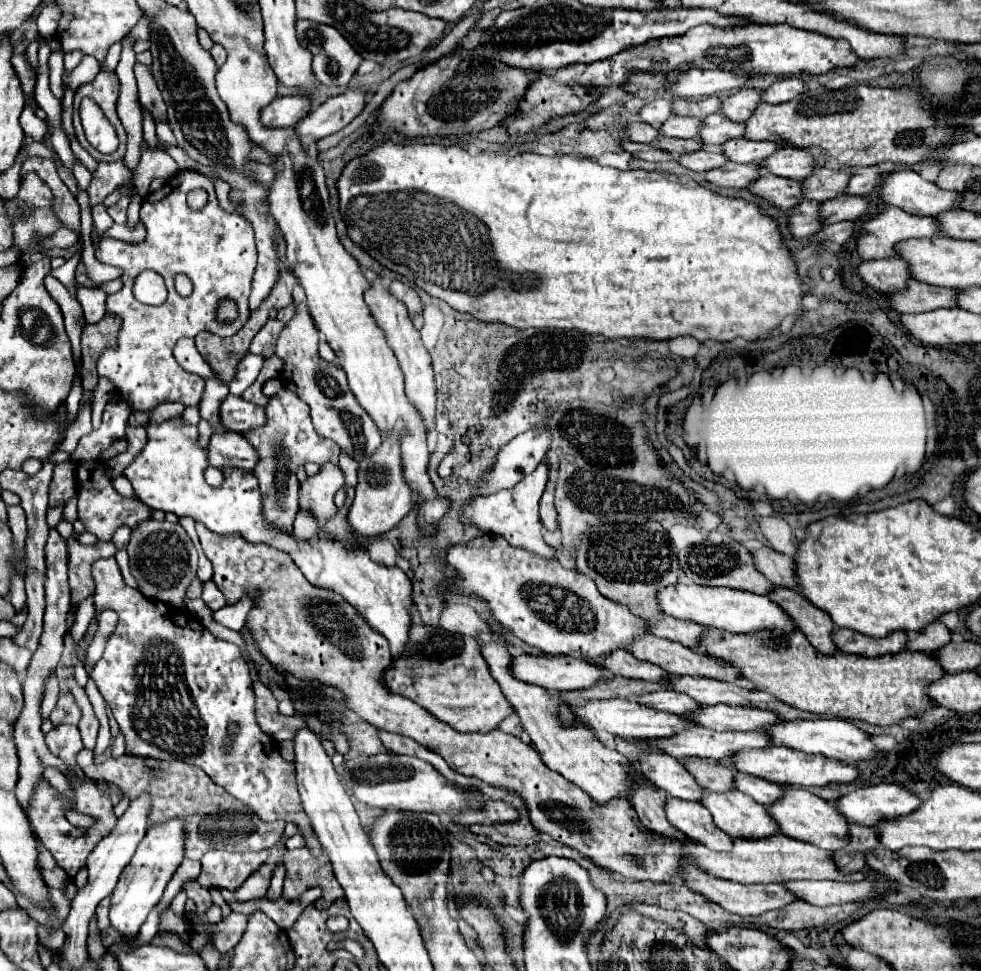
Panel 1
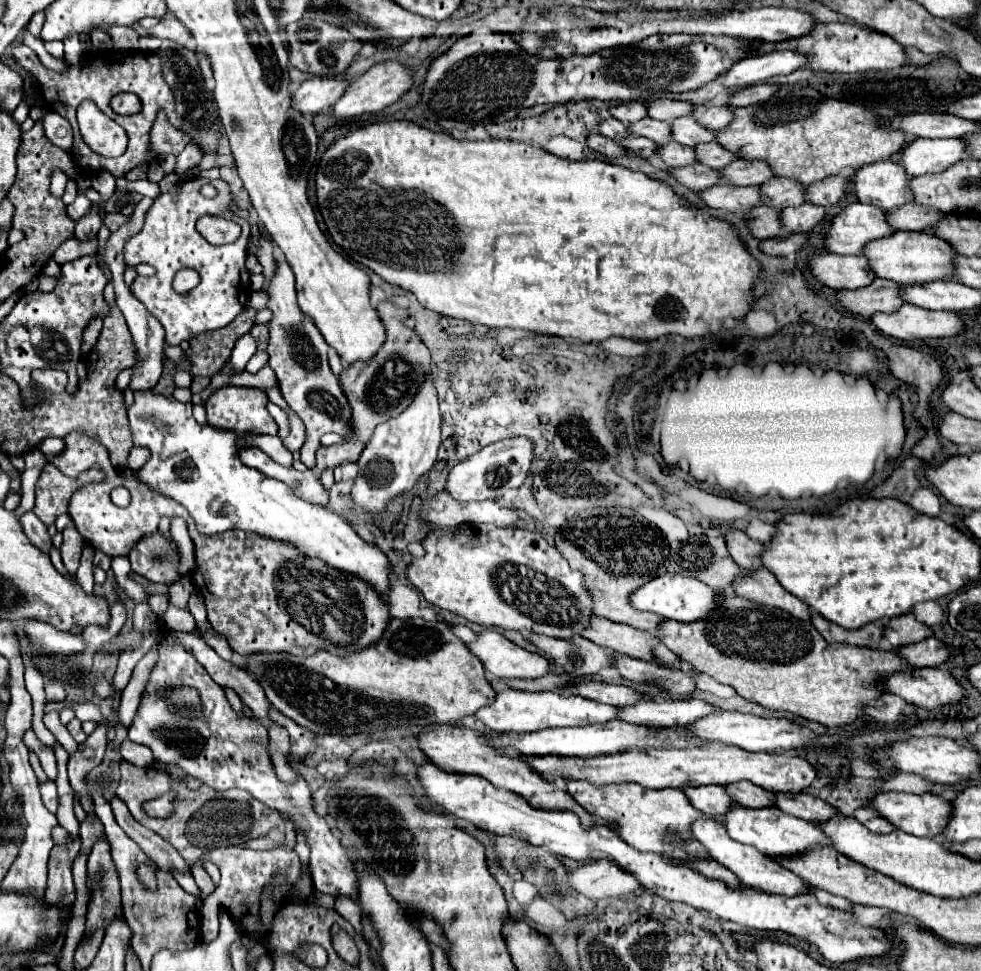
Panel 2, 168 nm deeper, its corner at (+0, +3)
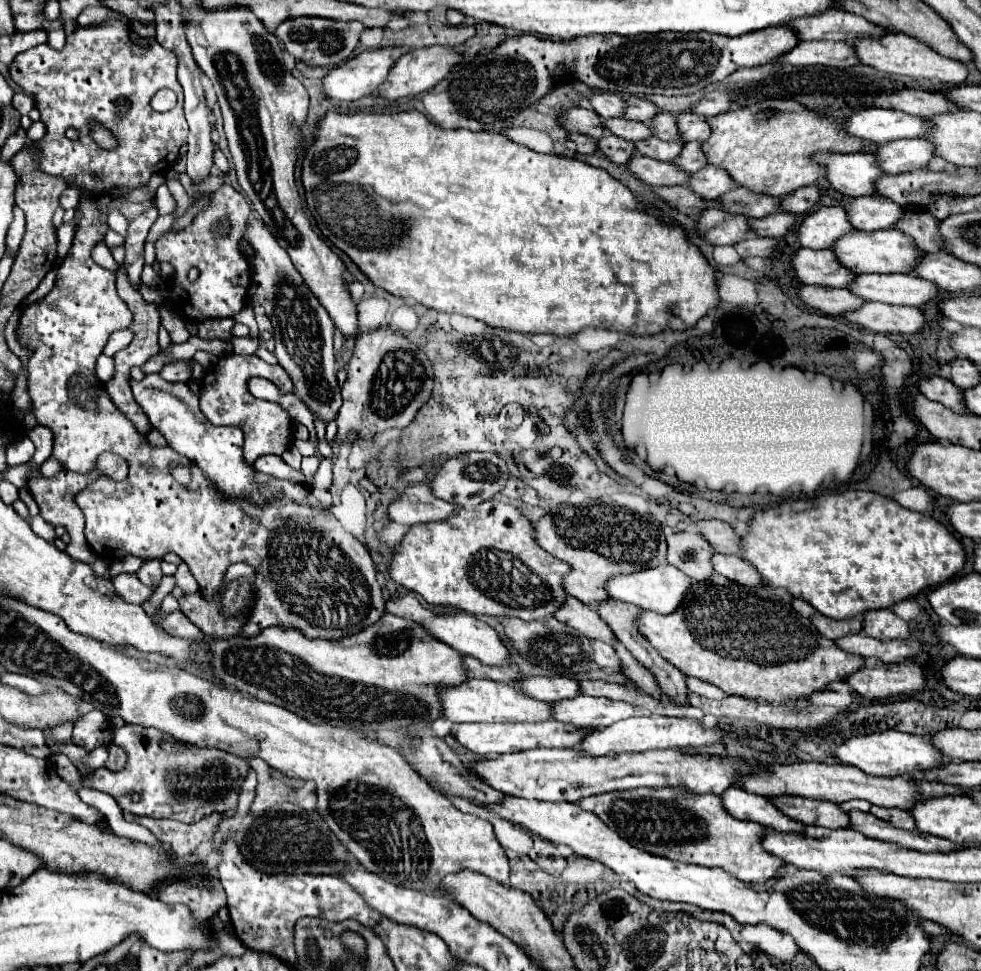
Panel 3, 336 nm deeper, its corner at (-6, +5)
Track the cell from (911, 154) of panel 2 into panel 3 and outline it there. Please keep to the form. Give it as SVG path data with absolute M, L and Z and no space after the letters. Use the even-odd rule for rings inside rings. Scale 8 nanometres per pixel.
M927 138L893 140L877 150L877 158L887 174L905 174L927 168L935 158L935 146Z

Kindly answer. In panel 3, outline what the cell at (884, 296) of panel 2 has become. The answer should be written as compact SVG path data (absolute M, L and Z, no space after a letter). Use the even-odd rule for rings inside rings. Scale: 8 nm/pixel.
M803 286L799 296L805 300L805 304L809 304L829 316L841 316L841 314L845 314L849 310L857 310L865 304L865 300L855 298L855 294L849 294L847 288Z

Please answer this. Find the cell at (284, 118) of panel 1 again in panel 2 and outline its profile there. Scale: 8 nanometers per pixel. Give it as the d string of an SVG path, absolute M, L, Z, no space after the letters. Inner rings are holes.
M309 78L301 84L297 92L293 92L293 108L299 112L323 112L331 108L345 94L351 80L345 78Z

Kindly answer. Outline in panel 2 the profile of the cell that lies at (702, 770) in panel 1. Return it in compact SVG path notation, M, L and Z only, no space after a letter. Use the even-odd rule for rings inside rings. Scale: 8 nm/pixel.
M739 782L739 784L729 784L725 786L729 796L735 798L741 806L745 808L767 808L775 806L775 796L751 782Z

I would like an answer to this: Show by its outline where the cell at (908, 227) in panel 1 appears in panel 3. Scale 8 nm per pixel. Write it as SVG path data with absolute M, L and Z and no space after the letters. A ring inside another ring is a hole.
M821 206L803 220L799 228L799 238L801 246L821 250L833 248L833 242L837 242L837 238L843 238L849 232L855 232L855 228L849 222L849 214L843 206Z

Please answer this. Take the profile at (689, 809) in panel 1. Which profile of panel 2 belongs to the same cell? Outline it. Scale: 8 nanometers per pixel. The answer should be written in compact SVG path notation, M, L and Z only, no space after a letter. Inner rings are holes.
M697 820L691 830L695 832L695 838L711 852L711 856L717 862L721 862L725 868L729 868L735 876L739 876L739 880L743 884L749 884L751 888L763 888L763 892L783 894L783 896L793 896L793 894L801 894L801 892L807 890L807 886L803 884L803 880L799 876L795 876L791 870L783 868L777 860L761 854L753 846L745 846L745 844L739 844L733 838L729 838L727 830L719 822Z

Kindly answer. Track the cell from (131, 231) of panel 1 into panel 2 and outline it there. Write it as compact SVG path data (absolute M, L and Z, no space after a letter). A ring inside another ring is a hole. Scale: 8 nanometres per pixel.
M69 238L65 240L53 254L53 260L57 264L65 264L65 262L71 262L71 260L77 260L85 254L95 254L95 248L97 248L97 240L91 240L91 242L85 242L81 244L79 240L75 238Z

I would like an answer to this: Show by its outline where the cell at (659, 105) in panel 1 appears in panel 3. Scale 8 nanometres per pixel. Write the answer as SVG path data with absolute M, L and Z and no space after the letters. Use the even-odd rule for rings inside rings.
M595 92L589 98L589 102L601 118L623 118L625 116L625 102L621 96L613 92Z

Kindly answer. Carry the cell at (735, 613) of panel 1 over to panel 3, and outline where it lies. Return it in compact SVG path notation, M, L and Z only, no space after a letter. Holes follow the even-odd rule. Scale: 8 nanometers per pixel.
M665 564L665 566L655 566L649 570L641 570L635 574L625 574L625 576L615 576L607 582L607 592L611 598L621 600L621 602L631 602L643 610L659 612L659 614L669 614L685 602L685 594L689 592L691 578L681 574L681 570Z

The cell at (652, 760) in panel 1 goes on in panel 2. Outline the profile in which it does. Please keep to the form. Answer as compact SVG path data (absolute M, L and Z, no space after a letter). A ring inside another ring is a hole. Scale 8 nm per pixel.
M707 786L707 788L685 788L691 804L711 816L727 814L733 806L739 806L725 790L725 786Z

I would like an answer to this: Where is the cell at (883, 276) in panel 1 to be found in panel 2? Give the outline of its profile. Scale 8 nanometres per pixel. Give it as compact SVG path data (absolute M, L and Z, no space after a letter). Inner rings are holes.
M817 254L809 260L813 278L827 288L863 288L871 284L875 274L867 268L867 258L863 256L839 256L839 254Z

